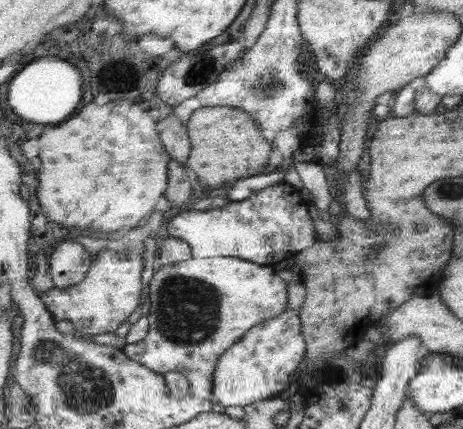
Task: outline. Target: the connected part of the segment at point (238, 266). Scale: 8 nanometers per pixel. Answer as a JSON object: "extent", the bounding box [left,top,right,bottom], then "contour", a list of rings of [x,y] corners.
{"extent":[124,257,288,401],"contour":[[[192,257],[192,260],[160,270],[152,280],[149,299],[150,332],[143,341],[126,344],[124,351],[132,360],[140,361],[140,364],[161,375],[166,372],[181,372],[188,377],[194,398],[210,401],[214,398],[215,372],[224,353],[252,328],[288,310],[288,283],[278,276],[278,271],[271,265],[256,264],[236,257]]]}

